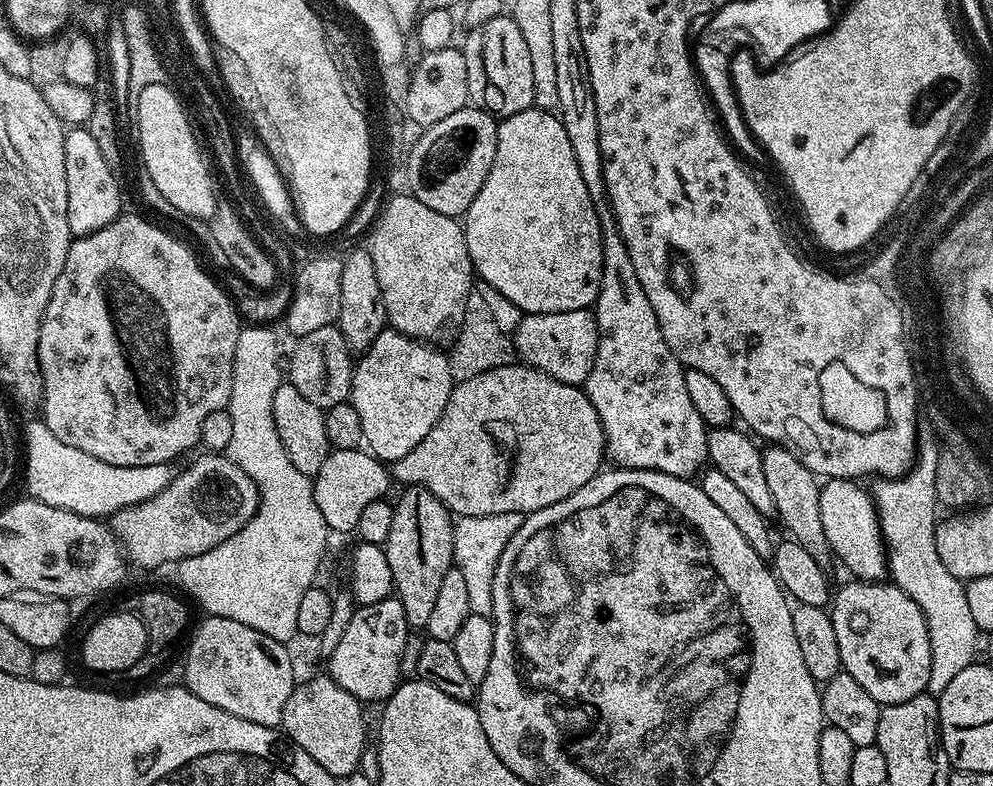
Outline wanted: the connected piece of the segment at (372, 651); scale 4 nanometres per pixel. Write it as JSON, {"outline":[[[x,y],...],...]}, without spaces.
{"outline":[[[389,598],[373,604],[359,605],[355,609],[350,624],[346,627],[346,632],[339,639],[332,656],[327,657],[327,675],[331,676],[334,682],[338,682],[338,686],[342,686],[342,690],[354,694],[354,698],[358,698],[362,702],[368,702],[368,700],[383,702],[394,694],[396,685],[401,683],[400,663],[404,660],[404,647],[408,644],[408,635],[410,635],[410,629],[406,610],[402,610],[400,600]]]}

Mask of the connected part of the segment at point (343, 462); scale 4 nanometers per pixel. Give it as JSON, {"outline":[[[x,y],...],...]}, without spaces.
{"outline":[[[360,448],[350,450],[329,451],[326,462],[322,462],[322,470],[312,480],[314,502],[318,502],[318,510],[322,510],[322,518],[326,518],[329,529],[333,533],[355,533],[358,517],[370,502],[383,500],[389,494],[390,472],[371,452]]]}

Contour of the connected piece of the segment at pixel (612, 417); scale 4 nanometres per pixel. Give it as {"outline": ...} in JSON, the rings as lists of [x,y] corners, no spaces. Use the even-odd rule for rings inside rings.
{"outline":[[[612,226],[604,228],[602,282],[594,305],[594,315],[600,341],[594,366],[584,379],[582,387],[602,422],[605,457],[612,460],[611,463],[617,468],[658,470],[662,474],[695,477],[708,460],[709,427],[702,422],[698,410],[694,410],[690,394],[686,394],[686,369],[670,350],[666,338],[662,338],[654,306],[650,306],[650,298],[646,298],[642,282],[638,282],[634,262],[630,262],[630,252],[626,250],[620,233]]]}

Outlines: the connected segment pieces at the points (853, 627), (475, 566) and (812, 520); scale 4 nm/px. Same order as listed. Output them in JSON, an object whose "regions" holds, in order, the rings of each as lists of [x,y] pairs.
{"regions":[[[[849,581],[830,600],[843,671],[881,706],[921,695],[930,682],[930,634],[918,602],[891,582]]],[[[511,512],[510,514],[462,516],[455,521],[452,530],[452,559],[454,567],[462,570],[473,616],[491,617],[494,574],[498,566],[498,558],[502,558],[502,550],[506,550],[506,542],[514,538],[518,526],[522,526],[524,517],[525,513]]],[[[780,445],[765,447],[761,456],[763,458],[762,470],[769,484],[770,494],[773,495],[777,519],[781,520],[783,526],[789,531],[787,533],[791,539],[806,548],[814,562],[825,568],[829,567],[832,555],[829,543],[826,542],[825,531],[822,530],[822,518],[818,509],[820,484],[817,477],[806,470],[792,452],[785,450]]]]}

